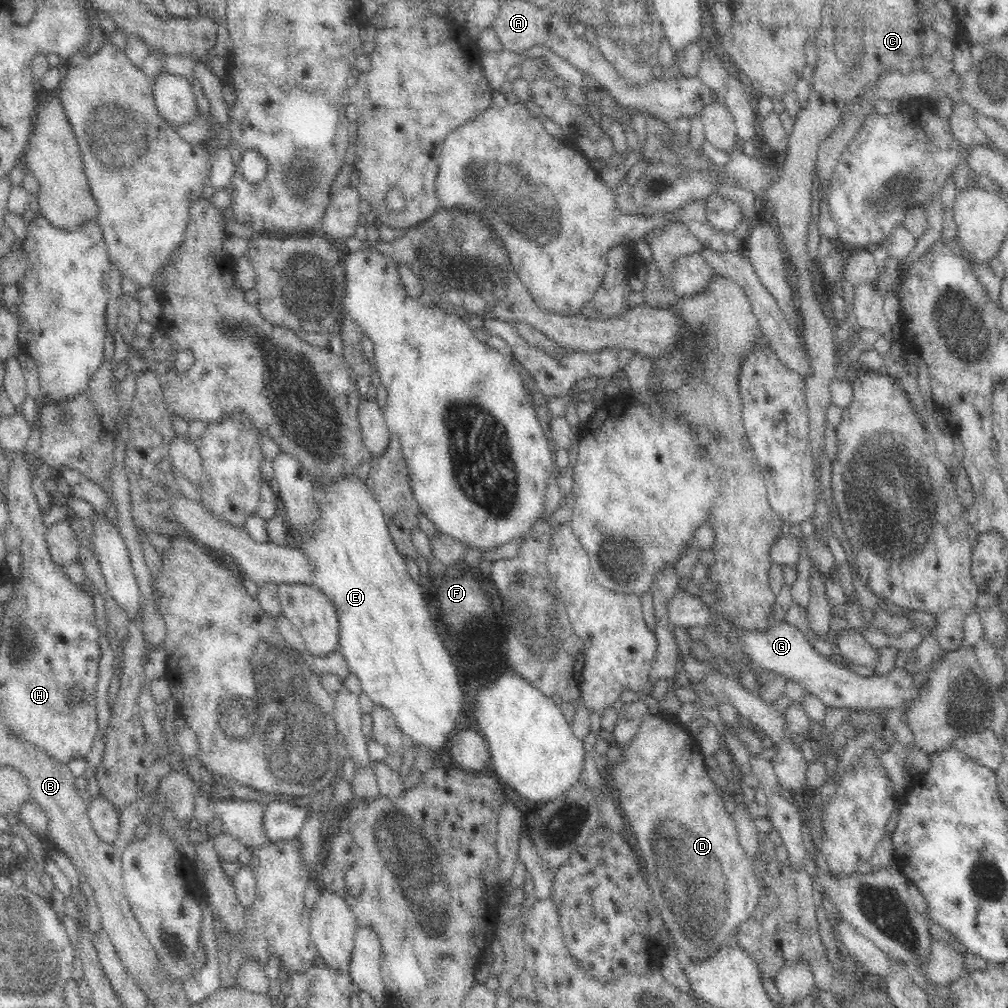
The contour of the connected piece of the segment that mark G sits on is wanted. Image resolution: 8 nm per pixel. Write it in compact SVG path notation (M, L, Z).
M776 622L767 631L761 633L742 633L736 635L737 644L744 649L754 666L768 672L774 672L800 683L805 690L817 696L830 708L880 709L897 711L901 707L908 710L919 699L919 688L914 684L913 676L902 668L894 667L889 674L875 675L872 678L861 677L852 671L839 667L836 663L816 652L805 634L788 622Z

